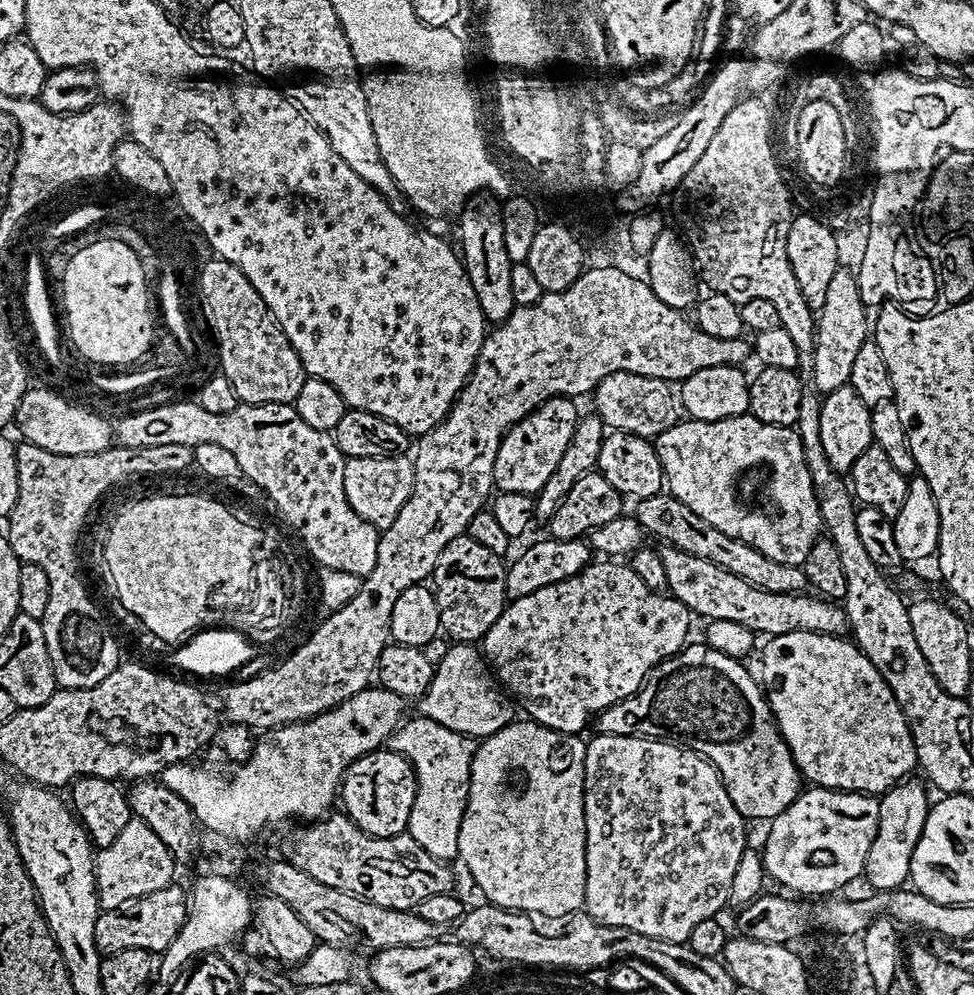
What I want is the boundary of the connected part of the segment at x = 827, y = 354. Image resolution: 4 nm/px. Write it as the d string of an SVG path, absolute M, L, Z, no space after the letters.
M841 266L836 269L830 286L826 289L826 302L818 309L815 317L814 351L812 359L812 384L817 393L827 394L838 390L848 383L850 370L854 370L854 358L862 350L865 340L870 336L870 316L867 316L866 305L862 302L858 282L853 269Z

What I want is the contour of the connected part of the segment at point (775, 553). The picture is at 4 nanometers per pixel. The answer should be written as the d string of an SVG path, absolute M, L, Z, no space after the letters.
M751 414L726 417L725 420L718 421L684 418L670 425L662 435L655 437L654 443L658 458L664 467L664 479L670 482L671 495L675 496L677 500L682 501L686 506L690 506L690 510L694 510L694 514L698 514L698 518L706 518L706 522L710 522L710 526L722 530L722 534L730 534L734 538L754 546L754 550L766 554L766 558L770 558L774 562L797 566L803 565L806 554L810 554L810 546L814 546L814 542L821 539L822 521L820 519L820 504L816 501L816 491L812 485L810 470L806 466L804 447L800 441L799 432L792 428L783 428L777 424L767 424Z

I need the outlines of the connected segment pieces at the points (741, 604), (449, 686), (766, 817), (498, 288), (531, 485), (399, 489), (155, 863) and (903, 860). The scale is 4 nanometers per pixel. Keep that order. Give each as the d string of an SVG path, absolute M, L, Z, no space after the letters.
M671 546L659 549L665 567L668 591L687 606L689 613L704 616L705 621L738 622L752 633L764 638L781 636L787 632L821 632L824 636L844 636L849 631L848 616L839 603L819 595L799 592L771 592L755 588L746 578L730 574L722 566L706 558L686 554Z
M456 642L435 665L430 686L419 697L419 711L434 722L472 738L492 736L513 723L509 693L498 683L481 649L472 642Z
M689 643L668 660L655 664L644 679L644 685L634 695L602 710L595 717L595 731L605 736L651 736L653 740L671 740L674 744L684 745L714 765L724 782L724 789L728 791L730 802L734 802L738 814L742 814L745 821L770 822L800 795L800 769L796 767L784 735L776 727L772 709L757 677L752 677L737 657L722 654L708 647L707 643L699 643Z
M477 194L468 197L460 216L460 248L464 251L462 263L464 273L468 276L470 286L478 298L484 319L488 322L499 322L513 310L510 294L510 270L513 262L506 254L506 242L502 242L502 204L491 194Z
M567 396L551 397L540 407L532 409L532 413L529 416L524 416L505 432L502 442L498 446L498 454L494 458L494 470L492 471L492 483L499 491L539 493L550 474L556 469L569 441L572 440L573 430L576 428L578 419L576 404L577 401L575 399Z
M407 455L348 458L344 462L344 493L361 520L378 530L389 528L402 506L412 496L412 462Z
M132 818L125 824L120 833L115 836L108 845L99 849L100 857L96 860L96 888L100 891L100 908L116 908L120 904L136 900L140 896L148 895L152 891L160 890L173 883L172 864L174 858L168 848L158 842L158 838L149 828L141 824L139 820Z
M913 778L905 779L879 797L880 821L874 842L866 854L862 873L868 879L869 889L899 889L909 879L908 871L914 854L914 846L922 834L922 826L928 817L930 799L924 788Z

